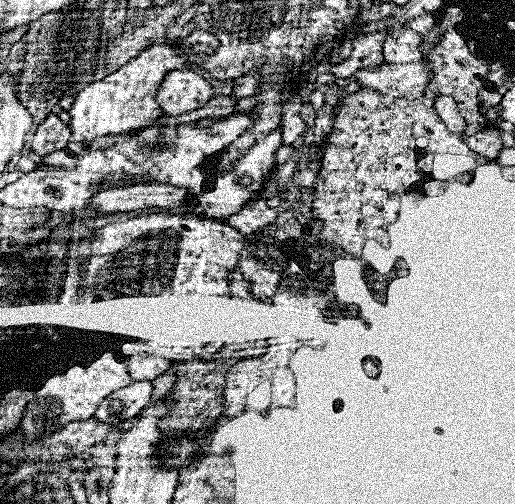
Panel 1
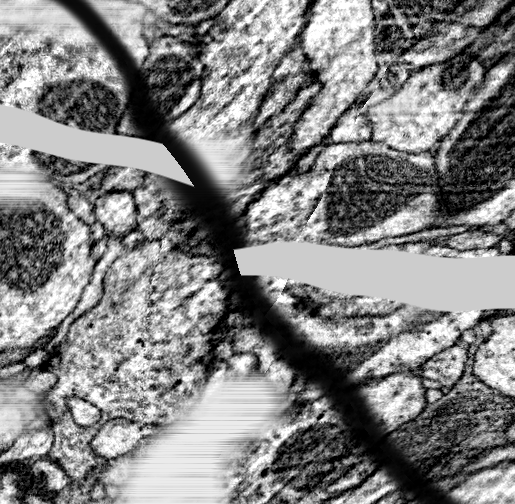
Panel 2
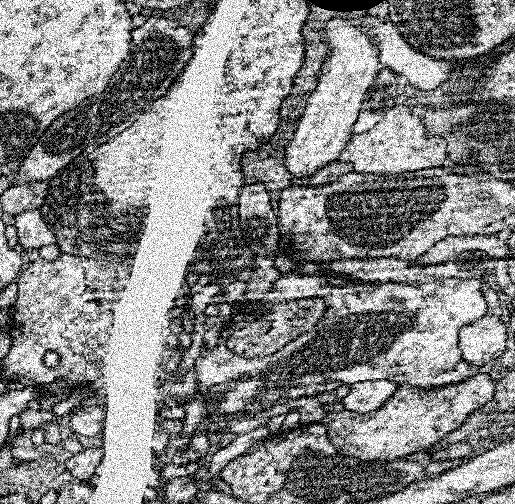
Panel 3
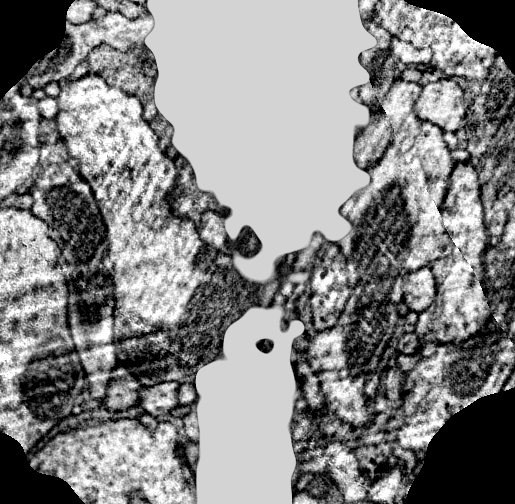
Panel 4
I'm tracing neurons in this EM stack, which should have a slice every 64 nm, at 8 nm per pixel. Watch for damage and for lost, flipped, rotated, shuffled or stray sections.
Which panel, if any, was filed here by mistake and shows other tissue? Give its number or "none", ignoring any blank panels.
none

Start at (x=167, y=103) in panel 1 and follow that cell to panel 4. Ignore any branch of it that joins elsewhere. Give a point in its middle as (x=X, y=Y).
(x=419, y=292)

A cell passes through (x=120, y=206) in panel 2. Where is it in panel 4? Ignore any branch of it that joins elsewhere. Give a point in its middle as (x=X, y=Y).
(x=158, y=400)

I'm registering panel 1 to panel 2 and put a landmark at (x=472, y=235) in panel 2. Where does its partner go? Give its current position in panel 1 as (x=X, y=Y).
(x=31, y=222)

